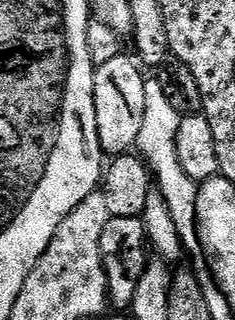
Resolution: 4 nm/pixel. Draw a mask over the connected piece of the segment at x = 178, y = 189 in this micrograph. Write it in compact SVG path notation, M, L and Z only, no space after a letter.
M150 78L146 82L146 105L144 106L144 126L140 126L140 138L136 148L143 160L146 161L156 179L157 189L160 190L171 211L172 221L176 224L183 241L190 242L196 236L196 198L198 184L188 174L184 174L184 166L180 166L180 158L176 158L176 130L180 114L164 98L164 90L157 79Z

